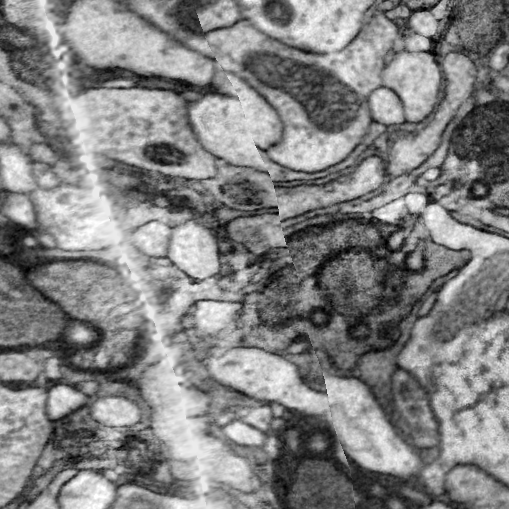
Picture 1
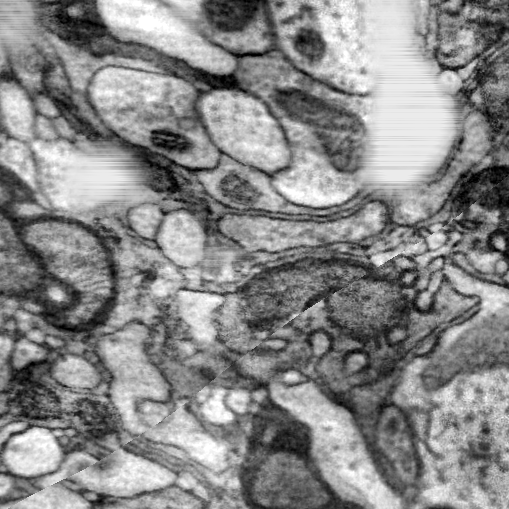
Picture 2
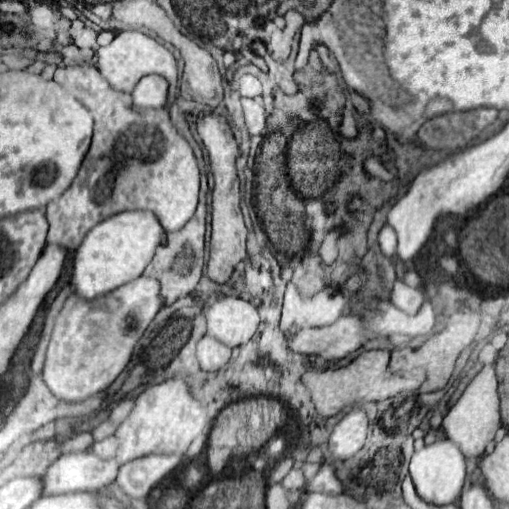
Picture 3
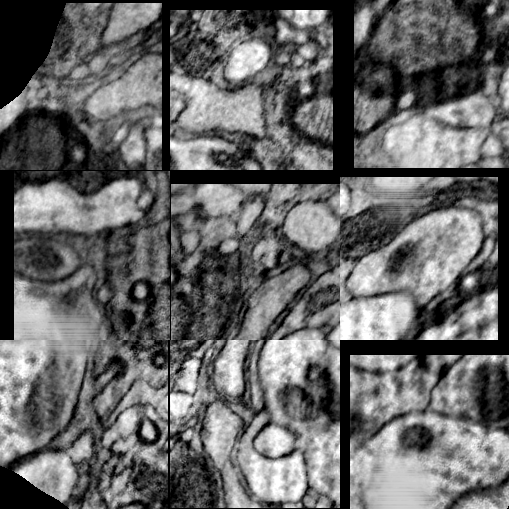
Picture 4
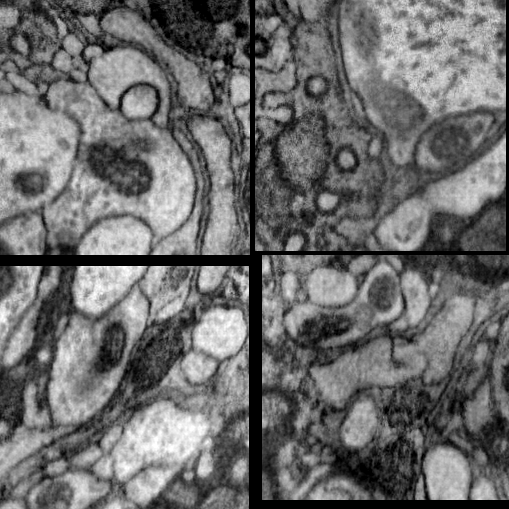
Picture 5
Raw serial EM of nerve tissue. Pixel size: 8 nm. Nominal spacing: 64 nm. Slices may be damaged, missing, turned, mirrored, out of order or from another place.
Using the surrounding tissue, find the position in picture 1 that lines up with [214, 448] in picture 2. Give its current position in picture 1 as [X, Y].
[241, 468]

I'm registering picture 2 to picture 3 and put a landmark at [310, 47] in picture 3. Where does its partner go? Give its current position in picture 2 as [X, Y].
[481, 294]

